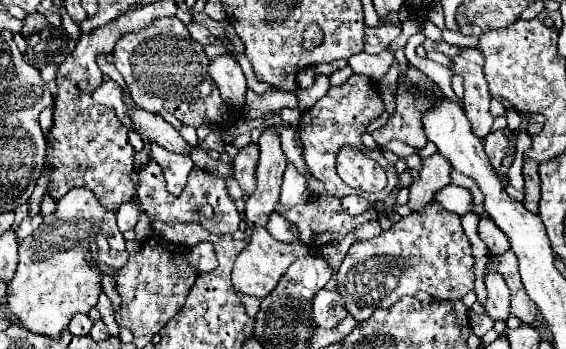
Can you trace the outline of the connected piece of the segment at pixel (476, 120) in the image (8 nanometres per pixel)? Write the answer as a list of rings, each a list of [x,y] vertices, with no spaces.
[[[458,47],[450,71],[464,81],[464,111],[472,123],[474,135],[484,139],[490,133],[494,117],[490,115],[490,91],[484,75],[484,55],[480,47]]]

